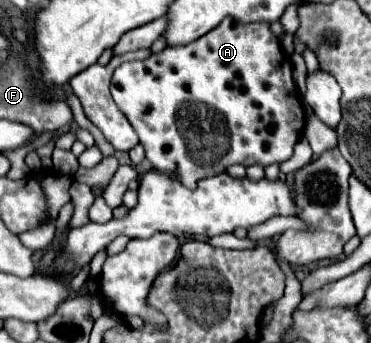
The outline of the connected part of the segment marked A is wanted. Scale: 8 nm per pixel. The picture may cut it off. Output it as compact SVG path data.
M224 20L224 24L220 24L220 28L214 28L212 32L204 34L200 40L194 40L192 44L184 44L184 46L168 46L158 54L152 54L146 60L132 60L132 62L124 62L120 68L116 68L114 76L112 76L112 96L114 102L118 104L118 108L124 112L124 116L130 120L132 128L136 130L140 144L146 150L146 158L150 160L150 164L166 174L166 176L176 176L184 186L188 188L196 188L196 180L208 178L208 176L216 176L220 172L224 172L228 166L232 164L244 164L244 166L252 166L252 164L274 164L274 162L284 162L292 156L294 152L294 144L298 142L298 138L302 136L302 128L306 124L306 114L304 114L304 106L302 106L302 98L300 92L292 80L292 66L288 62L288 56L282 52L278 38L270 32L268 24L236 24L236 20Z

